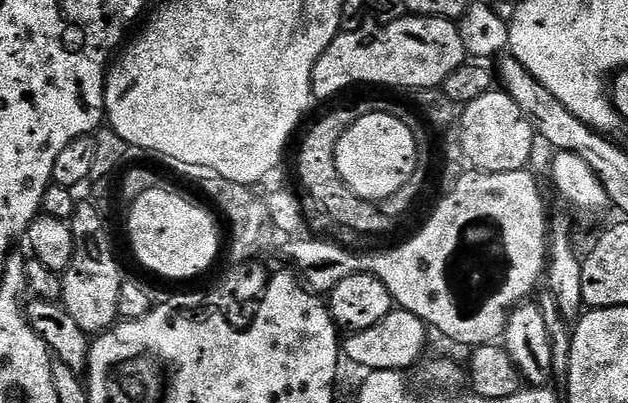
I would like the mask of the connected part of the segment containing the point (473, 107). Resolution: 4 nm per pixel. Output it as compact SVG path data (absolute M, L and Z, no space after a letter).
M492 89L484 97L465 104L461 108L462 120L457 124L460 129L460 145L463 157L475 172L508 173L529 168L530 158L534 155L536 136L534 126L520 113L520 105L508 97L501 89Z

